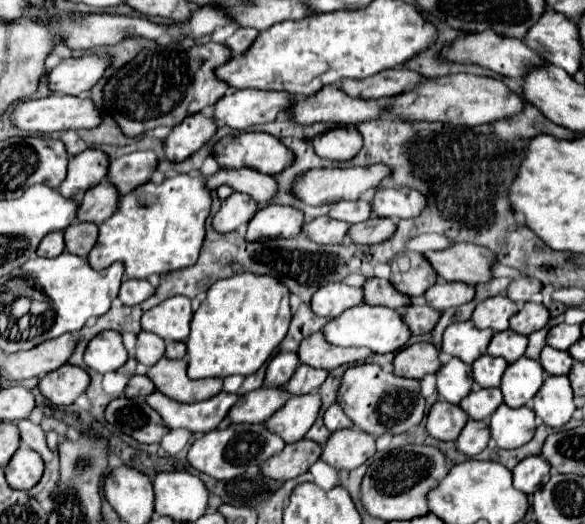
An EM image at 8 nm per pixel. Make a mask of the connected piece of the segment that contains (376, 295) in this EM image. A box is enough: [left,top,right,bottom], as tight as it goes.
[362,278,410,310]

